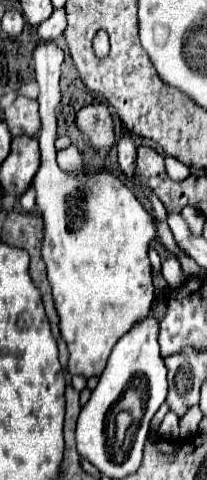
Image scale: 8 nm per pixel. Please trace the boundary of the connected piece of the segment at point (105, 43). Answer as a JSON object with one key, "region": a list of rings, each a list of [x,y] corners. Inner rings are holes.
{"region":[[[99,30],[99,32],[95,34],[95,40],[93,40],[93,48],[95,48],[95,54],[97,54],[99,58],[107,56],[107,52],[109,52],[109,36],[107,36],[107,32]]]}

